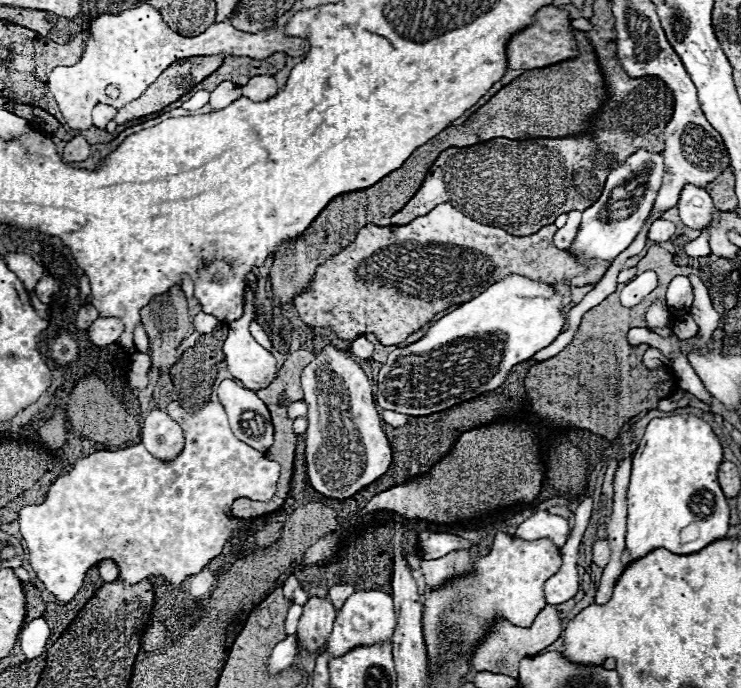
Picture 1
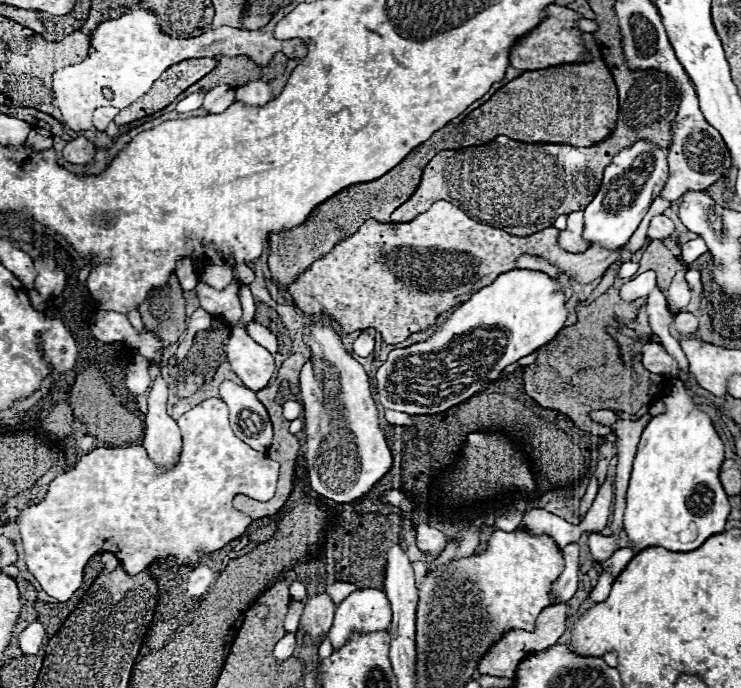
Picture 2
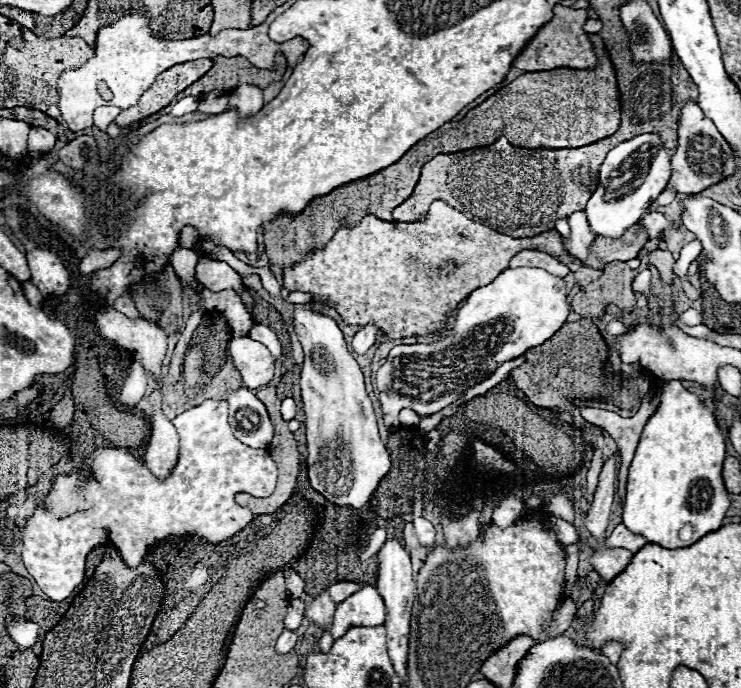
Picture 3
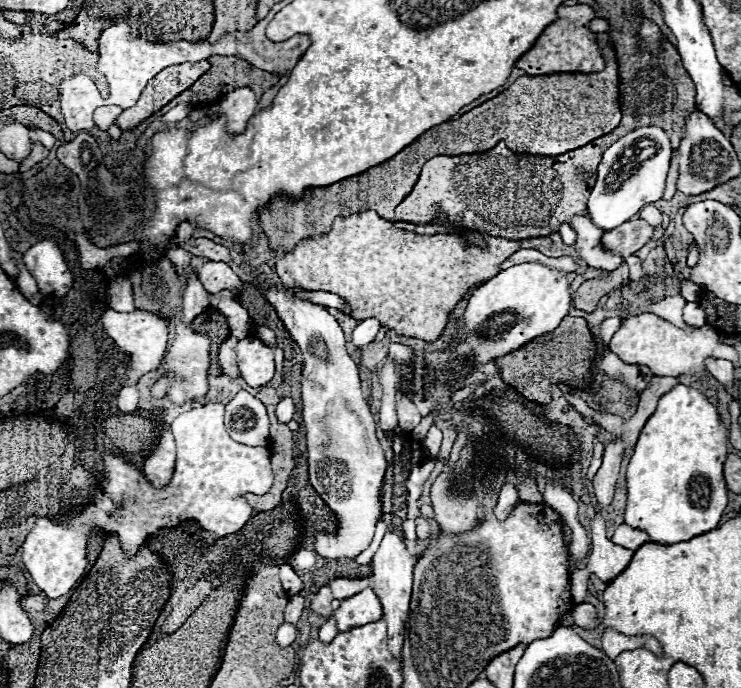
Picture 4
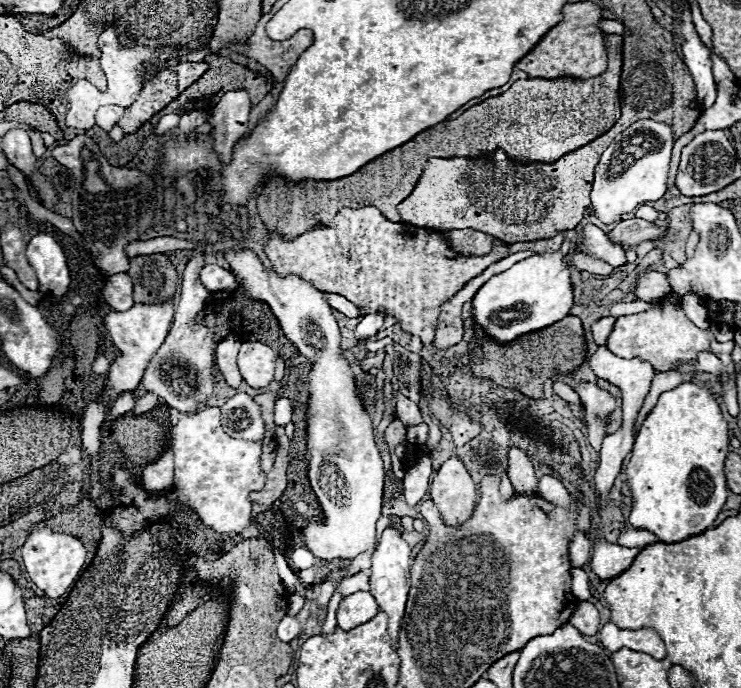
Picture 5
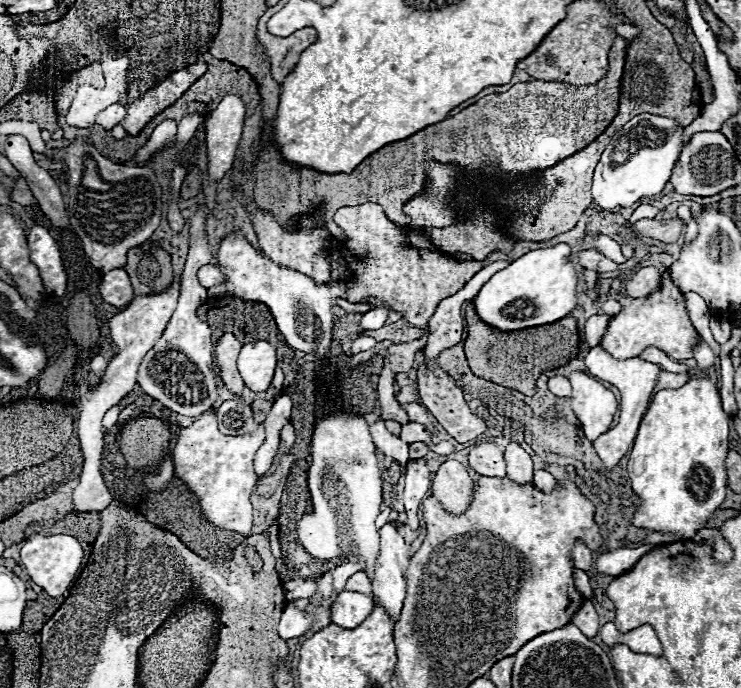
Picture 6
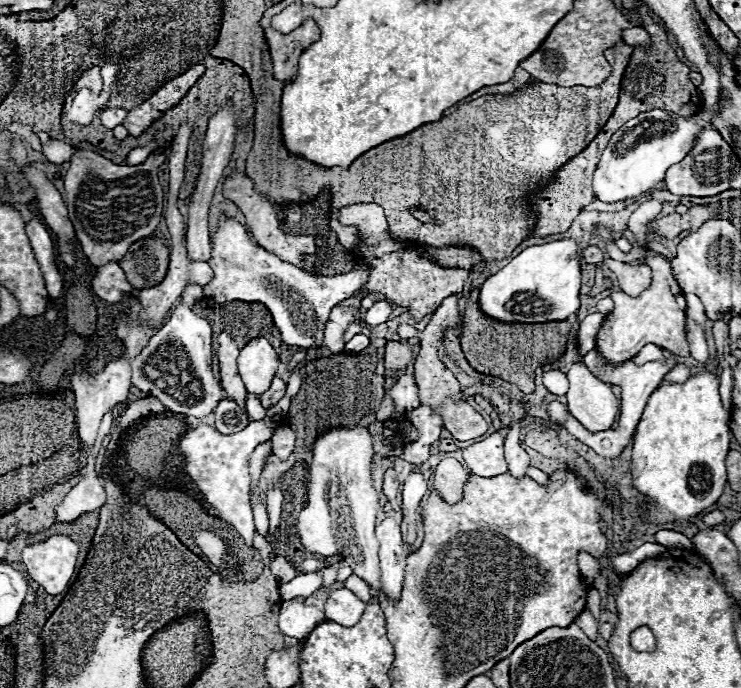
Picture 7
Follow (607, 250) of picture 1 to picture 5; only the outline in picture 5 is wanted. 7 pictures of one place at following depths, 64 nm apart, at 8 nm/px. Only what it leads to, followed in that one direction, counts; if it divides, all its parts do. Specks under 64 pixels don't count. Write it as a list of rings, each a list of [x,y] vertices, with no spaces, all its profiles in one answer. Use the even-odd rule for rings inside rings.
[[[636,120],[602,154],[592,184],[592,208],[598,218],[608,224],[614,218],[634,212],[646,200],[658,200],[666,192],[666,180],[674,148],[674,130],[670,124],[656,120]]]

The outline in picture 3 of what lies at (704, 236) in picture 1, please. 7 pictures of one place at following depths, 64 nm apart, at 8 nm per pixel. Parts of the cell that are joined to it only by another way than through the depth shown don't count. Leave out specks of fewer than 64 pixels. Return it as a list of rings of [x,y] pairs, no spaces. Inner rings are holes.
[[[692,240],[690,244],[686,244],[684,248],[682,248],[682,252],[680,252],[680,258],[676,260],[676,264],[690,264],[694,258],[698,258],[700,256],[700,250],[702,250],[702,246],[700,244],[696,244],[696,240]]]

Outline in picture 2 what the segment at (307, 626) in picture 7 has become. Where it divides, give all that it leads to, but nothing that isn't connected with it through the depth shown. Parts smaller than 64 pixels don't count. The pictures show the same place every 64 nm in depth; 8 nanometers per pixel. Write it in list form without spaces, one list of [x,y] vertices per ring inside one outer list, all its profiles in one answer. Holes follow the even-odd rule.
[[[286,634],[284,638],[280,638],[280,640],[276,642],[274,658],[282,662],[282,660],[286,660],[288,656],[292,656],[294,648],[296,648],[296,636],[294,636],[294,634]]]

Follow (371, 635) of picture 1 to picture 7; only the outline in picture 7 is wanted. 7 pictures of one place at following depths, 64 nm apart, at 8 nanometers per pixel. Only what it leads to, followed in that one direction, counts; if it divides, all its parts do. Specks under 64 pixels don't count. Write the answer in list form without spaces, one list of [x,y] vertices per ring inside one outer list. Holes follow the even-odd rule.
[[[344,586],[332,588],[324,602],[326,620],[334,620],[342,626],[354,626],[360,620],[364,608],[366,608],[366,602],[362,602],[354,592],[350,592]]]

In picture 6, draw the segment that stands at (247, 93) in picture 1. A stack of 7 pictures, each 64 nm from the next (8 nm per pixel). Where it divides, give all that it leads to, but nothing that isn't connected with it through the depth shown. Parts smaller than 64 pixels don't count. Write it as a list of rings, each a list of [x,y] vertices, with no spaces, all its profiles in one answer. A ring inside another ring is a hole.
[[[228,94],[216,110],[206,118],[206,154],[208,154],[208,182],[220,180],[232,166],[236,148],[244,126],[244,102]]]

